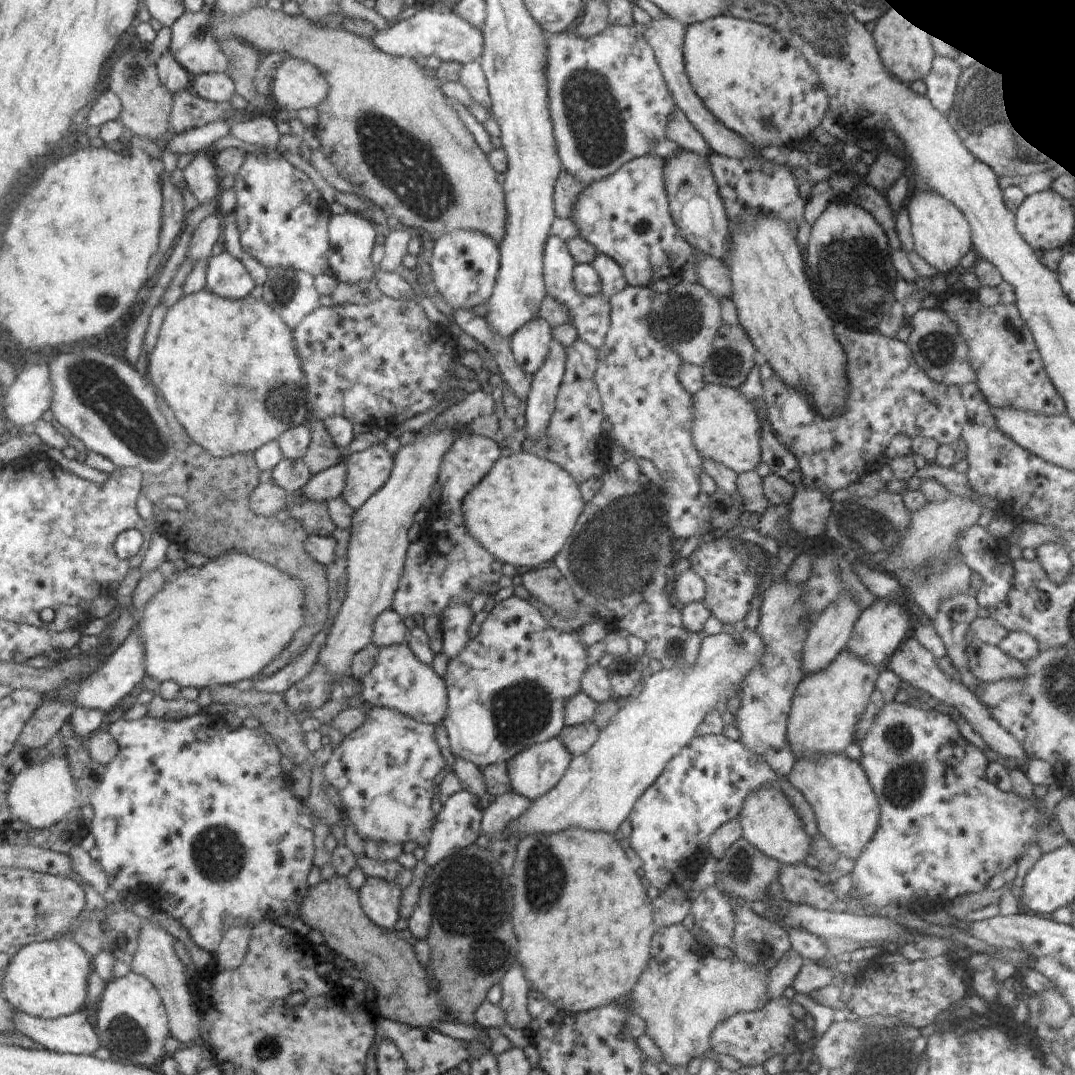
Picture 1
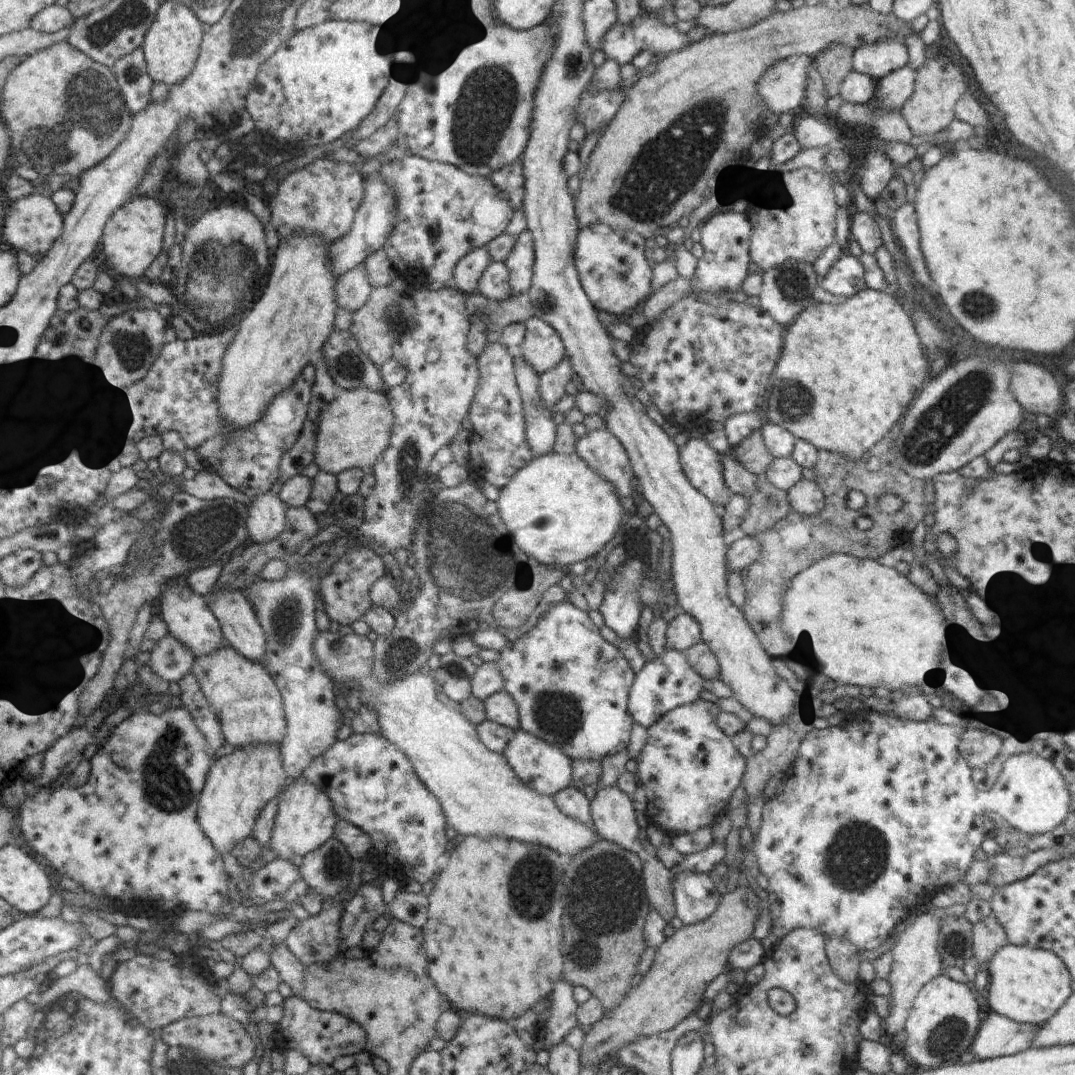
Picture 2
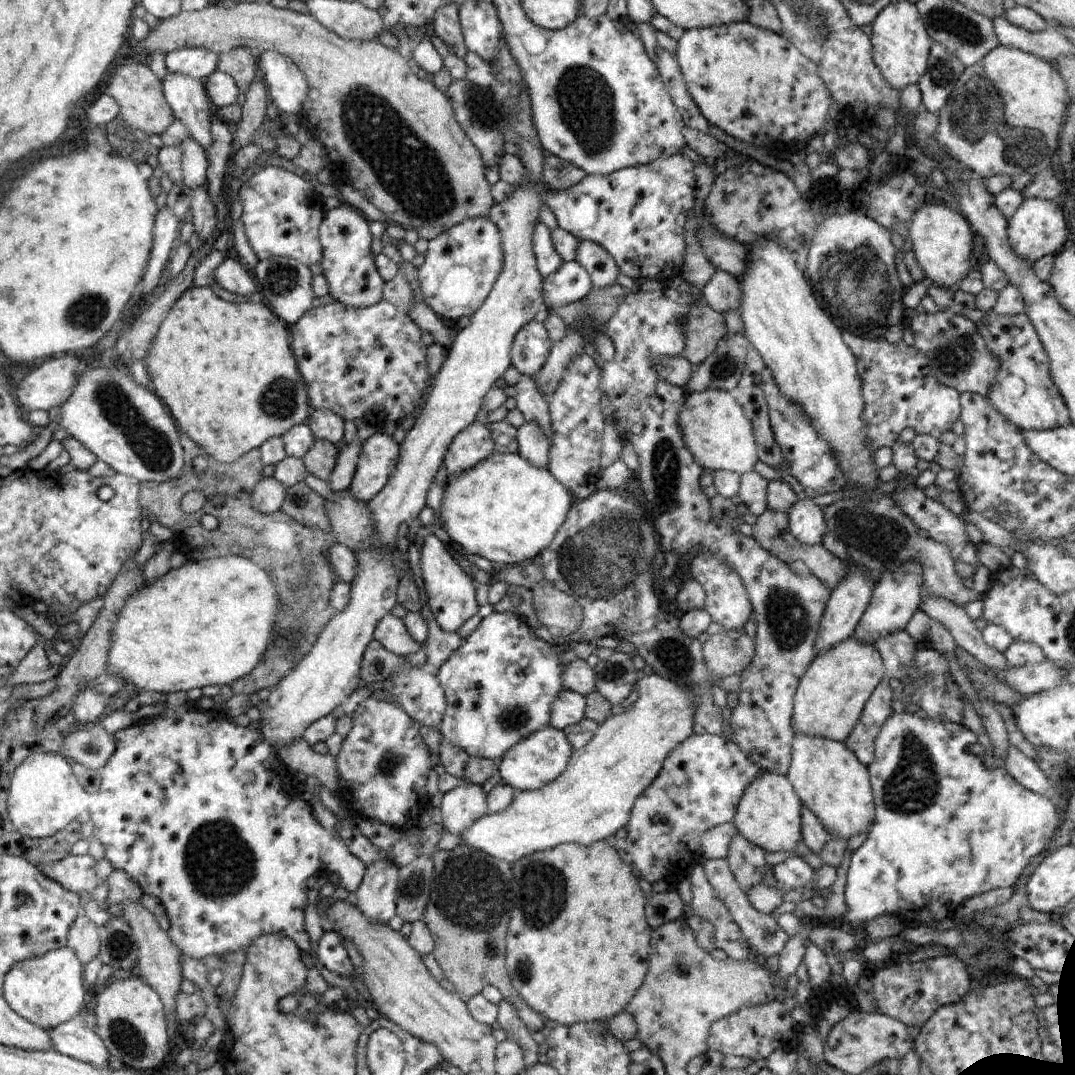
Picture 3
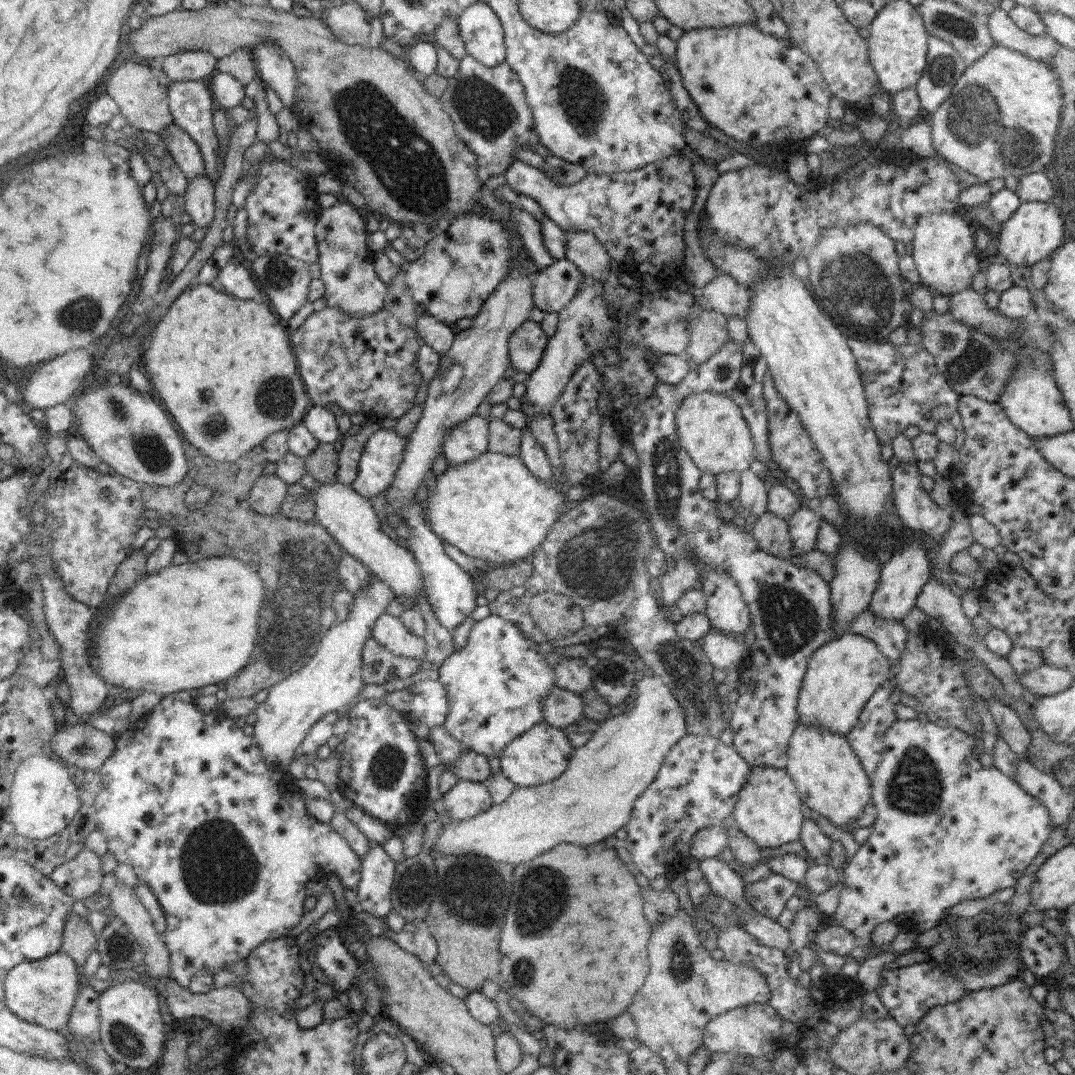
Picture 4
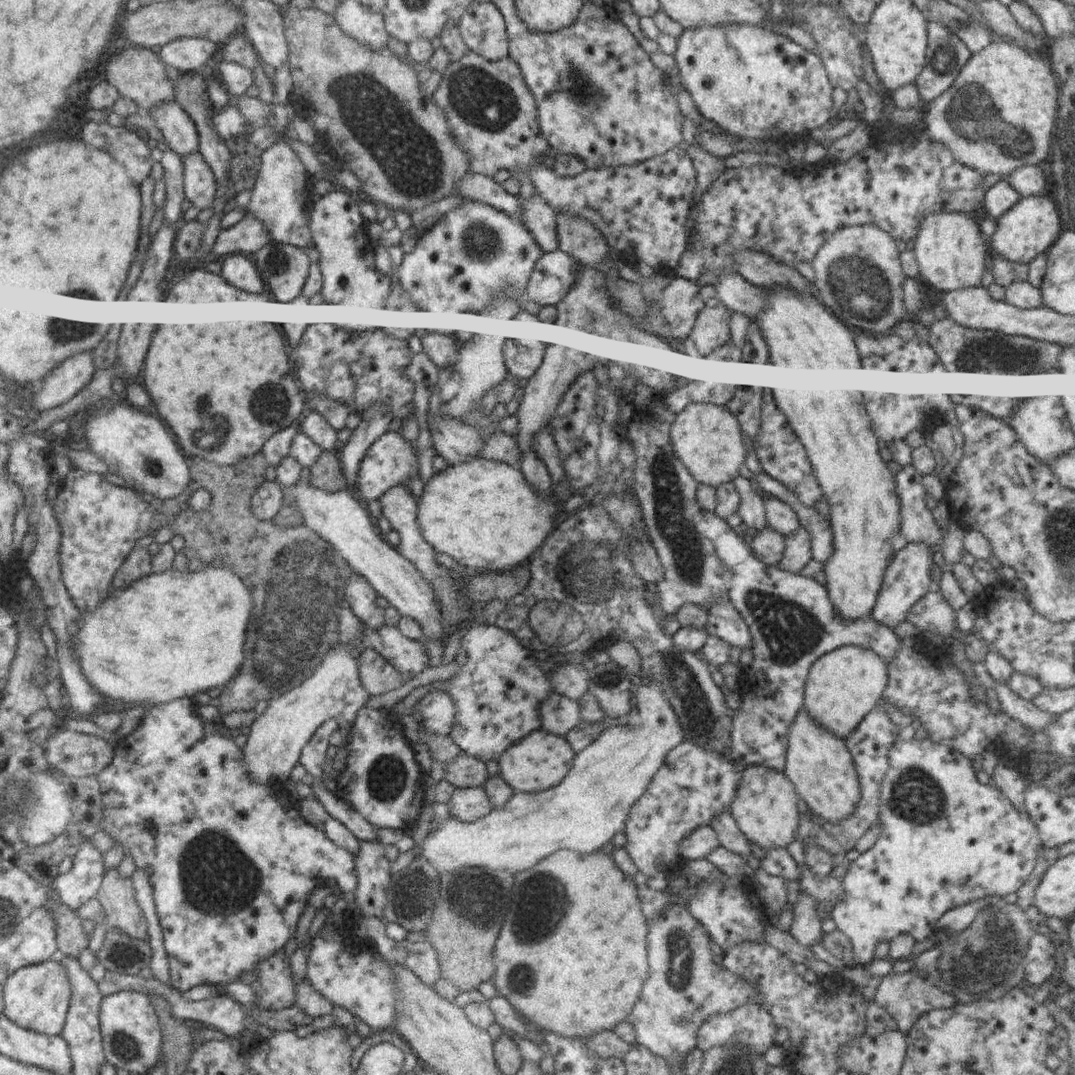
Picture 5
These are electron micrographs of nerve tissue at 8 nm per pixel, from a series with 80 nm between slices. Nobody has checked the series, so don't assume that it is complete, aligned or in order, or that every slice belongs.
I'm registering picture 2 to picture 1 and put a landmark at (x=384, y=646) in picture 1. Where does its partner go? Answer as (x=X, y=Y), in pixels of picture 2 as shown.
(x=690, y=646)

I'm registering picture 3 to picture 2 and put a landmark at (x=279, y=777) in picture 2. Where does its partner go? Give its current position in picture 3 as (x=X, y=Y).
(x=795, y=777)

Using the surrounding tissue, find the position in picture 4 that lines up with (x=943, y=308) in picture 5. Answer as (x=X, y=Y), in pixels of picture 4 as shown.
(x=942, y=316)

